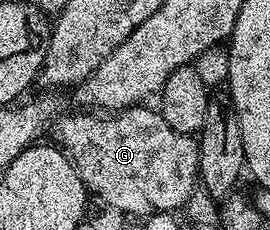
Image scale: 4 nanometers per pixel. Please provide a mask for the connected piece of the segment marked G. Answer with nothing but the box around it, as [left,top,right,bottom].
[53,104,199,214]

